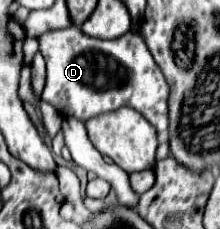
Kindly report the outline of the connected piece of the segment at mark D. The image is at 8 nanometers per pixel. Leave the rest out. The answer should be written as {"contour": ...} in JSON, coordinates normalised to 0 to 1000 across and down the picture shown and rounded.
{"contour":[[[318,114],[318,122],[236,131],[218,148],[173,157],[173,192],[182,192],[173,227],[200,245],[209,297],[218,297],[191,437],[236,454],[282,507],[336,507],[391,533],[418,507],[445,507],[555,463],[600,463],[718,568],[727,620],[764,603],[764,402],[773,393],[736,332],[736,306],[718,297],[673,201],[627,148],[582,140],[527,175],[445,175],[445,166],[400,166],[364,122]]]}

